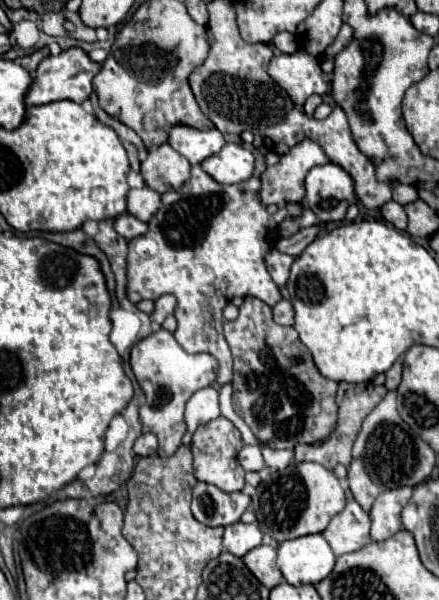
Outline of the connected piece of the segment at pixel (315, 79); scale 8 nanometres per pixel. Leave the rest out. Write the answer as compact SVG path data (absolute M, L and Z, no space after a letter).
M300 50L296 54L276 54L270 60L268 74L288 92L292 102L302 108L312 94L324 94L326 82L314 56Z

